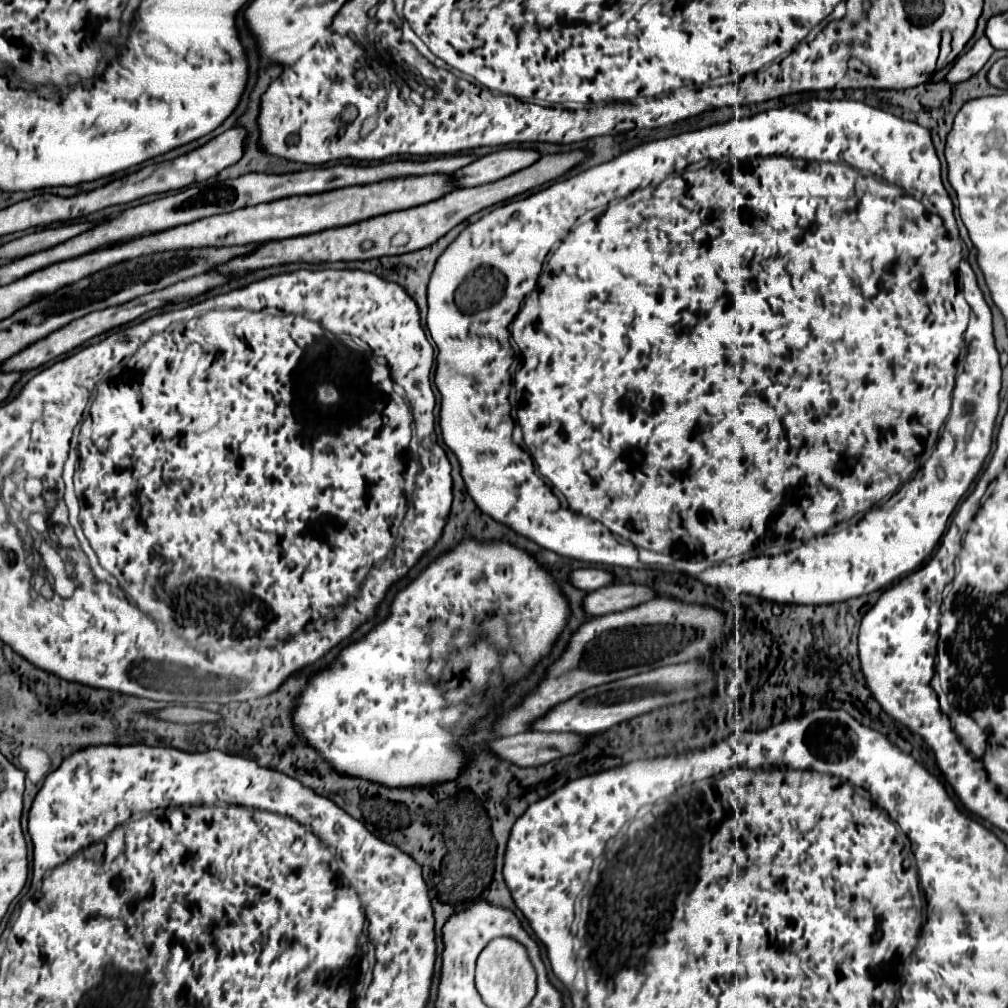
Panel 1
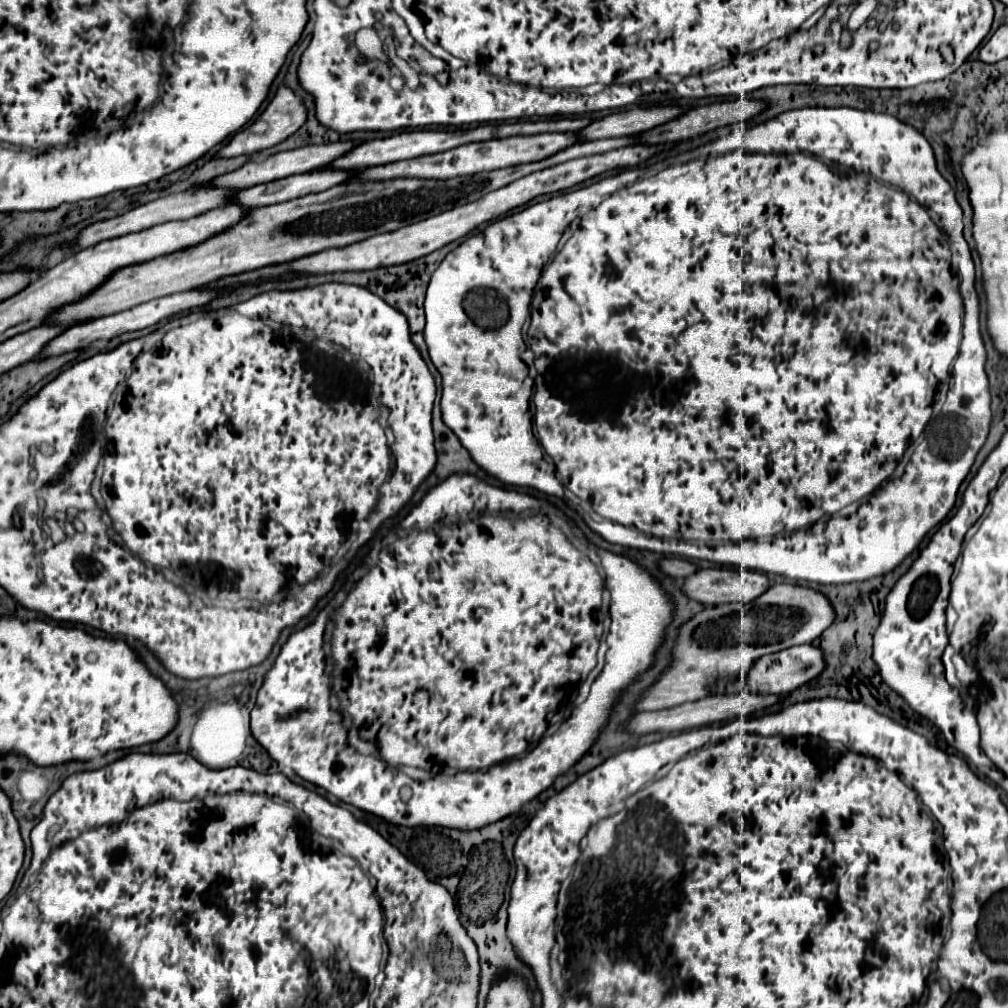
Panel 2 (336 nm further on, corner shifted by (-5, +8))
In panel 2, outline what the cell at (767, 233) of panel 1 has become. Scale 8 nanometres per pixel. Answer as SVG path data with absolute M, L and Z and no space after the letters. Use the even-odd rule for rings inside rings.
M801 108L801 110L793 110L793 112L785 112L785 114L781 114L781 116L777 116L777 118L773 118L773 120L769 120L769 122L765 122L765 124L759 124L759 126L755 126L755 128L753 128L753 130L749 130L749 132L739 132L739 130L735 130L735 132L733 132L733 134L731 134L731 136L727 136L727 138L721 138L721 140L714 140L714 141L712 141L712 142L710 142L710 143L708 143L708 144L706 144L706 145L703 145L703 148L699 148L699 150L695 150L695 152L685 152L685 153L681 153L681 154L678 154L678 155L676 155L676 156L673 156L673 157L669 157L669 158L667 158L667 159L665 159L665 160L663 160L663 161L660 161L660 162L657 162L657 163L655 163L655 164L652 164L652 165L650 165L650 166L649 166L649 168L643 168L643 170L641 170L641 168L631 168L631 170L623 170L623 172L619 172L619 174L615 174L615 176L609 176L609 178L603 178L603 180L601 180L601 182L597 182L597 184L591 184L591 186L585 186L585 188L579 188L579 190L569 190L569 192L563 192L563 194L559 194L559 196L551 196L551 198L547 198L547 200L543 200L543 202L537 202L537 204L531 204L531 206L527 206L527 208L525 208L525 210L521 210L521 212L515 212L515 214L511 214L511 216L507 216L507 218L503 218L503 220L497 220L497 222L493 222L493 224L489 224L489 226L487 226L487 228L485 228L485 236L483 236L483 234L475 234L475 236L471 236L471 238L467 238L467 240L465 240L465 242L463 242L463 244L459 244L459 246L457 246L457 248L455 248L455 250L453 250L453 252L449 252L449 254L447 254L447 256L445 256L445 260L443 260L443 262L441 262L441 266L439 266L439 268L437 268L437 270L435 270L435 272L433 272L433 278L431 278L431 282L429 282L429 288L427 288L427 298L425 298L425 316L427 316L427 324L425 324L425 344L427 344L427 348L429 348L429 358L431 358L431 362L433 362L433 366L435 366L435 368L437 368L437 370L439 370L439 374L441 374L441 386L443 386L443 396L441 396L441 412L443 412L443 422L445 422L445 424L447 424L447 426L449 426L449 428L451 428L451 430L453 430L453 432L455 432L455 434L457 434L457 438L459 438L459 440L461 440L461 444L463 444L463 446L465 446L465 448L467 448L467 450L469 450L469 454L471 454L471 458L473 458L473 460L475 460L475 462L477 462L477 464L479 464L479 466L481 466L481 468L483 468L483 470L485 470L485 472L487 472L487 474L491 474L491 476L495 476L495 478L499 478L499 480L501 480L501 482L505 482L505 484L509 484L509 486L529 486L529 488L537 488L537 490L541 490L541 492L545 492L545 494L553 494L553 496L561 496L561 482L559 482L559 480L557 480L557 478L555 478L555 470L553 470L553 462L555 462L555 466L557 466L557 470L559 470L559 472L561 472L561 476L563 476L563 484L565 484L565 486L567 486L567 488L569 488L569 490L571 490L571 492L575 492L575 494L577 494L577 496L579 496L579 498L583 498L583 500L587 500L587 502L589 502L589 504L591 504L591 506L593 506L593 510L595 510L595 512L597 512L597 514L601 514L601 516L603 516L603 518L609 518L609 520L611 520L611 522L617 522L617 524L619 524L619 526L617 526L617 524L601 524L601 522L593 522L593 520L589 520L589 518L587 518L587 524L589 524L589 526L591 526L591 528L593 528L593 530L595 530L595 532L597 532L597 534L601 534L601 536L603 536L603 538L605 538L605 540L607 540L607 542L611 542L611 544L621 544L621 546L629 546L629 548L641 548L641 550L651 550L651 552L661 552L661 554L681 554L681 556L685 556L685 558L695 558L695 560L703 560L703 558L705 558L705 560L709 560L709 562L717 562L717 564L735 564L735 566L741 566L741 568L747 568L747 570L763 570L763 572L767 572L767 574L779 574L779 576L785 576L785 578L791 578L791 580L797 580L797 582L799 582L799 580L803 580L803 582L817 582L817 584L845 584L845 582L861 582L861 580L869 580L869 578L875 578L875 576L881 576L881 574L885 574L885 572L889 572L889 570L893 570L893 568L897 568L897 566L899 566L899 564L901 564L901 560L903 560L903 558L905 558L905 556L907 556L907 554L909 554L909 552L913 552L913 550L915 550L915 548L917 548L917 546L919 546L919 542L921 542L921 538L923 538L923 536L925 536L925 534L927 534L927 532L929 532L929 530L931 530L931 528L935 528L935 526L937 526L937 524L939 524L939 522L941 522L941 520L943 520L943 518L945 518L945 516L947 516L947 514L949 514L949 510L951 510L951 508L953 508L953 504L955 504L955 498L957 498L957 490L959 490L959 484L961 484L961 482L963 482L963 480L965 480L965 476L967 476L967 474L969 474L969 470L971 470L971 466L973 466L973 462L975 462L975 456L977 456L977 452L979 452L979 448L981 448L981 446L983 446L983 442L985 442L985 438L987 438L987 432L989 432L989 422L991 422L991 408L989 408L989 404L991 404L991 396L989 396L989 382L987 382L987 374L985 374L985 368L983 368L983 364L985 364L985 346L983 346L983 338L981 338L981 332L979 332L979 298L977 298L977 292L975 292L975 265L974 265L974 262L973 262L973 259L972 259L972 256L971 256L971 251L970 251L970 248L969 248L969 246L967 246L967 242L965 242L965 238L964 238L964 236L963 236L963 229L964 229L964 225L963 225L963 221L962 221L962 216L963 216L963 213L962 213L962 209L961 209L961 208L959 208L959 204L957 204L957 200L955 200L955 192L953 192L953 188L951 188L951 186L949 186L949 182L947 182L947 180L945 180L945 178L941 178L941 174L939 174L939 172L937 172L937 164L935 164L935 156L933 156L933 150L931 150L931 146L929 146L929 142L925 142L925 136L923 136L923 134L921 134L921 132L917 132L917 130L913 130L913 126L907 126L907 124L903 124L903 122L899 122L899 120L897 120L897 118L893 118L893 116L889 116L889 114L877 114L877 112L863 112L863 110L855 110L855 108ZM797 150L803 150L803 152L797 152ZM725 152L727 152L727 153L725 153ZM747 152L765 152L765 153L747 153ZM793 152L797 152L797 154L793 154ZM711 154L721 154L721 155L716 155L716 156L711 156ZM699 156L701 156L701 157L708 157L708 158L707 158L707 159L703 159L703 158L698 158L698 157L699 157ZM709 156L710 156L710 157L709 157ZM815 156L817 156L817 158L821 158L821 160L829 160L829 162L821 162L821 160L817 160L817 158L815 158ZM697 158L698 158L698 159L697 159ZM693 159L694 159L694 160L693 160ZM689 160L691 160L691 161L689 161ZM686 162L687 162L687 163L686 163ZM671 164L673 164L673 166L669 166L669 165L671 165ZM667 166L669 166L669 168L666 168L666 167L667 167ZM847 166L851 166L851 168L847 168ZM663 169L665 169L665 170L663 170ZM855 170L859 170L859 172L855 172ZM660 171L661 171L661 172L660 172ZM861 172L865 172L865 174L861 174ZM649 174L652 174L652 176L649 176ZM653 174L655 174L655 175L653 175ZM645 176L649 176L649 178L645 178ZM869 176L873 176L873 178L869 178ZM637 178L641 178L641 179L639 179L639 180L638 180L638 181L637 181ZM877 180L881 180L881 182L877 182ZM887 182L891 182L891 184L893 184L893 186L891 186L891 184L887 184ZM633 183L635 183L635 184L633 184ZM629 185L631 185L631 186L629 186ZM895 186L897 186L897 188L895 188ZM613 190L619 190L619 192L615 192L615 194L613 194ZM903 190L905 190L905 192L903 192ZM907 194L909 194L909 196L911 196L911 198L909 198L909 196L907 196ZM610 195L611 195L611 196L610 196ZM605 198L607 198L607 200L605 200ZM603 200L605 200L605 202L603 202ZM913 200L917 200L917 202L921 202L921 204L917 204L917 202L913 202ZM597 202L601 202L601 204L599 204L599 206L597 206ZM923 206L925 206L925 208L927 208L927 210L925 210L925 208L923 208ZM596 207L597 207L597 208L596 208ZM941 208L943 208L943 210L941 210ZM589 210L591 210L591 212L589 212ZM929 210L930 210L930 211L931 211L931 212L929 212ZM945 210L947 210L947 212L945 212ZM587 212L589 212L589 214L587 214ZM581 214L585 214L585 216L583 216L583 218L581 218ZM941 230L943 230L943 232L944 232L944 233L945 233L945 234L946 234L946 235L944 235L944 236L943 236L943 232L941 232ZM563 232L564 232L564 233L563 233ZM791 232L793 232L793 234L791 234ZM561 236L562 236L562 237L561 237ZM945 237L946 237L946 238L945 238ZM559 240L560 240L560 242L559 242ZM557 244L559 244L559 245L558 245L558 249L557 249ZM949 246L950 246L950 251L951 251L951 252L949 252ZM555 250L557 250L557 251L556 251L556 252L555 252ZM951 254L952 254L952 259L951 259ZM537 256L539 256L539 258L541 258L541 260L543 260L543 262L539 262L539 266L541 266L541 264L547 264L547 266L545 266L545 270L543 270L543 272L537 272ZM551 256L553 256L553 258L551 258ZM549 258L551 258L551 260L549 260ZM547 260L549 260L549 262L547 262ZM951 267L952 267L952 268L951 268ZM953 269L954 269L954 271L955 271L955 272L956 272L956 273L957 273L957 274L955 274L955 272L953 272ZM957 275L958 275L958 276L959 276L959 278L957 278ZM537 278L541 278L541 280L539 280L539 286L540 286L540 287L538 287L538 289L536 289L536 290L535 290L535 288L533 288L533 286L535 286L535 284L537 284ZM959 280L961 280L961 294L959 294ZM471 288L493 288L493 289L495 289L495 290L499 290L499 292L501 292L501 294L503 294L503 297L504 297L504 298L505 298L505 299L506 299L506 300L507 300L507 299L508 299L508 306L509 306L509 320L507 320L507 322L505 322L505 324L503 324L503 326L501 326L501 328L497 328L497 330L483 330L483 328L479 328L479 326L475 326L475 324L471 324L471 320L469 320L469 318L467 318L467 314L465 314L465 310L463 310L463 298L465 298L465 294L467 294L467 292L469 292L469 290L471 290ZM533 290L535 290L535 291L534 291L534 295L533 295ZM877 290L879 290L879 294L877 294ZM531 296L533 296L533 298L531 298ZM529 298L531 298L531 305L530 305L530 307L531 307L531 308L530 308L530 325L529 325L529 329L528 329L528 336L529 336L529 348L531 348L531 350L533 350L533 352L535 352L535 366L537 366L537 364L545 364L545 366L543 366L543 368L541 368L541 370L539 370L539 376L537 376L537 378L535 378L535 396L533 396L533 402L535 402L535 408L537 408L537 412L535 412L535 424L537 424L537 430L539 430L539 438L541 438L541 444L543 444L543 448L545 448L545 450L547 450L547 454L549 454L549 456L551 456L551 458L553 458L553 462L549 462L549 460L545 460L545 456L543 456L543 450L541 450L541 446L539 446L539 442L537 442L537 438L535 438L535 436L533 436L533 414L531 414L531 410L529 410L529 398L531 398L531 392L533 392L533 380L531 380L531 378L529 378L529 370L527 370L527 364L525 364L525 362L523 362L523 360L521 360L521 352L523 352L523 350L525 350L525 342L523 342L523 324L525 324L525 320L527 320L527 316L529 316ZM961 298L963 298L963 340L961 340ZM851 320L853 320L853 334L851 334ZM851 336L853 336L853 342L851 342ZM532 339L535 339L535 340L532 340ZM959 342L961 342L961 350L959 350ZM957 354L959 354L959 356L957 356ZM955 356L957 356L957 360L955 360ZM953 360L955 360L955 364L953 364L953 372L951 372L951 384L949 384L949 392L947 392L947 398L945 398L945 404L943 404L943 412L941 412L941 414L939 414L939 416L937 416L937 420L933 420L933 422L931 422L931 424L929 424L929 426L927 426L927 428L925 428L925 424L927 424L927 422L929 422L929 418L931 418L931 414L933 414L933 400L935 400L935 394L937 394L937 382L945 382L945 380L949 380L949 366L951 366L951 362L953 362ZM675 388L677 388L677 394L675 394ZM615 402L617 402L617 404L615 404ZM601 418L611 418L611 420L615 420L615 418L617 418L617 426L601 426ZM923 428L925 428L925 434L923 434L923 436L925 436L925 438L923 438L923 442L921 442L921 444L919 444L919 446L917 446L917 450L915 450L915 452L913 452L913 458L911 458L911 460L909 460L909 466L907 466L907 468L905 468L905 474L903 474L903 476L901 476L901 478L891 478L891 474L893 474L893 472L895 472L895 468L897 468L897 464L899 464L899 462L901 462L901 460L903 460L903 456L905 456L905 452L907 452L907 448L909 448L909 446L913 446L913 442L915 442L915 440L917 440L917 438L919 438L919 436L921 436L921 432L923 432ZM935 428L937 428L937 430L935 430ZM827 434L829 434L829 436L827 436ZM967 434L973 434L973 438L967 438ZM731 448L733 448L733 452L731 452ZM957 450L961 450L961 452L957 452ZM887 480L889 480L889 482L887 482ZM881 484L885 484L885 486L883 486L883 496L869 496L869 494L873 494L873 492L875 492L875 490L877 490L877 488L881 488ZM627 496L629 496L629 498L627 498ZM863 496L869 496L869 502L865 502L865 506L859 506L859 508L857 508L857 512L853 512L853 514L851 514L851 516L847 516L847 518L843 518L843 516L833 516L833 514L837 514L837 512L839 512L839 510L841 510L841 508L845 508L845 506L847 506L847 504L851 504L851 502L855 502L855 500L861 500L861 498L863 498ZM815 514L817 514L817 516L815 516ZM695 540L699 540L699 542L697 542L697 544L695 544ZM709 540L723 540L723 542L717 542L717 544L709 544L709 546L707 546L707 544L703 544L703 542L709 542Z

